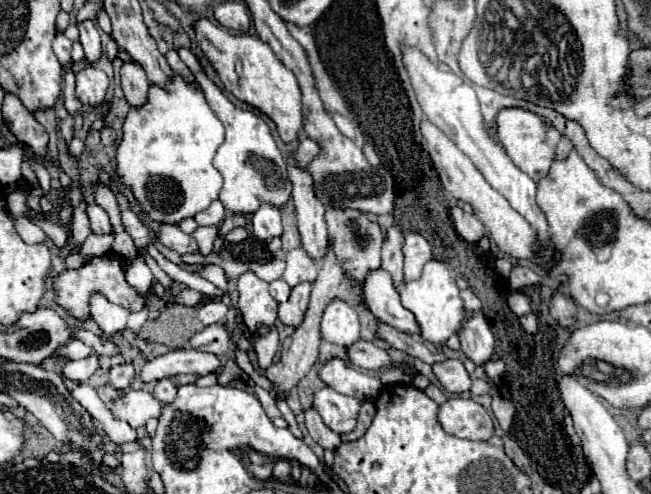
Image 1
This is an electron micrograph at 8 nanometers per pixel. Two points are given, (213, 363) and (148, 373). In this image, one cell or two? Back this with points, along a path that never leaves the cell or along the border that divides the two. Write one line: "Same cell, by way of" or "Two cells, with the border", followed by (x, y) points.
Same cell, by way of (182, 356)

